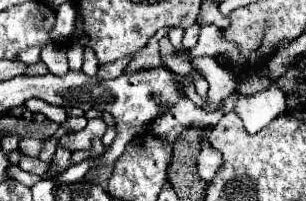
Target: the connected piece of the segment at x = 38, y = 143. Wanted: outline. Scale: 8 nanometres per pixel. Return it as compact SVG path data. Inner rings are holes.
M27 138L27 140L21 140L19 142L19 150L23 152L23 154L27 154L27 156L39 156L39 152L43 150L43 144L47 142L49 138L45 138L45 140L41 140L41 138Z

